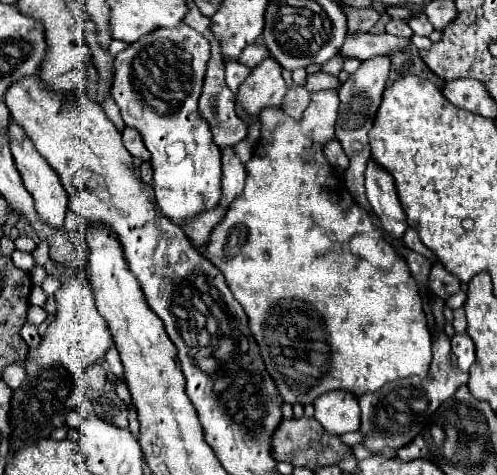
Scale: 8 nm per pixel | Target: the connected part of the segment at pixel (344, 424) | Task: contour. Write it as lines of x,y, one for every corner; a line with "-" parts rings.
332,390
316,398
314,408
314,418
324,426
324,430
328,430
328,434
338,436
344,432
356,432
360,428
360,406
354,394

